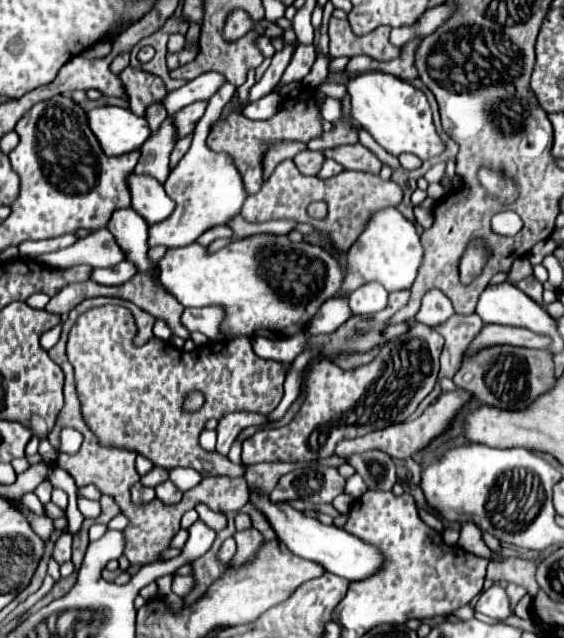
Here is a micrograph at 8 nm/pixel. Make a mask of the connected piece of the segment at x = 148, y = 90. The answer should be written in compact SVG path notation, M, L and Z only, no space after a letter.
M126 67L120 73L120 79L126 87L128 93L128 101L130 101L130 109L132 113L144 117L146 109L154 103L162 103L166 97L166 87L162 83L162 79L158 79L156 75Z

